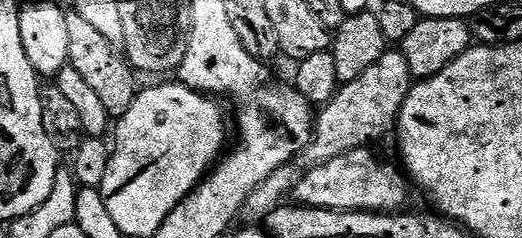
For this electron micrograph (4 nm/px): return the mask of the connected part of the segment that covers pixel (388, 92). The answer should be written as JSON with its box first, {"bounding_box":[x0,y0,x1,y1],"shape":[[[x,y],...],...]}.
{"bounding_box":[301,48,413,168],"shape":[[[388,48],[357,80],[345,82],[329,100],[326,106],[318,111],[315,119],[315,130],[306,148],[303,149],[301,162],[310,168],[333,160],[333,156],[341,156],[345,152],[362,150],[370,147],[371,142],[383,138],[396,129],[405,100],[409,96],[413,79],[409,72],[409,64],[398,49]]]}

